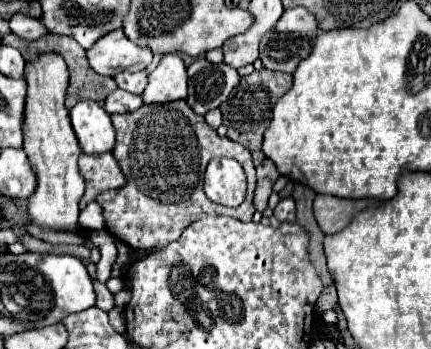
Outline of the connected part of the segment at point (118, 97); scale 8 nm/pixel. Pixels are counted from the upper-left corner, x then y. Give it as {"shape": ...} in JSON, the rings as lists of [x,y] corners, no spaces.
{"shape":[[[116,89],[114,93],[110,93],[110,97],[106,97],[106,105],[104,109],[114,115],[114,113],[130,113],[136,111],[142,105],[142,97],[132,95],[124,89]]]}

